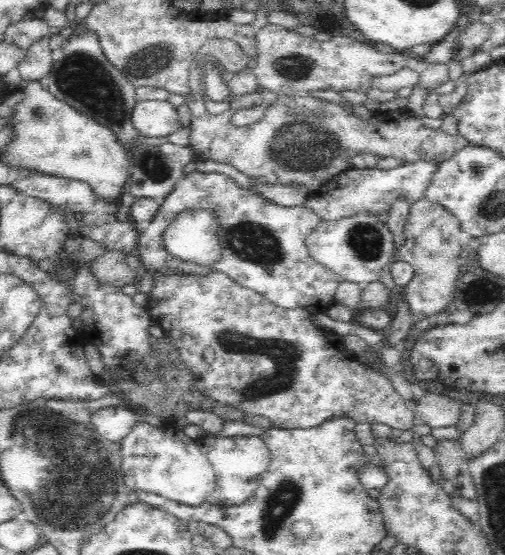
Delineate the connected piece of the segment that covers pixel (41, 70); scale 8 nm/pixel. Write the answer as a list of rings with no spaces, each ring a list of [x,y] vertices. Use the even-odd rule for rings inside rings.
[[[50,35],[43,37],[25,49],[22,61],[17,65],[20,76],[26,82],[41,81],[51,72],[54,61],[52,60],[52,48],[49,46]]]

